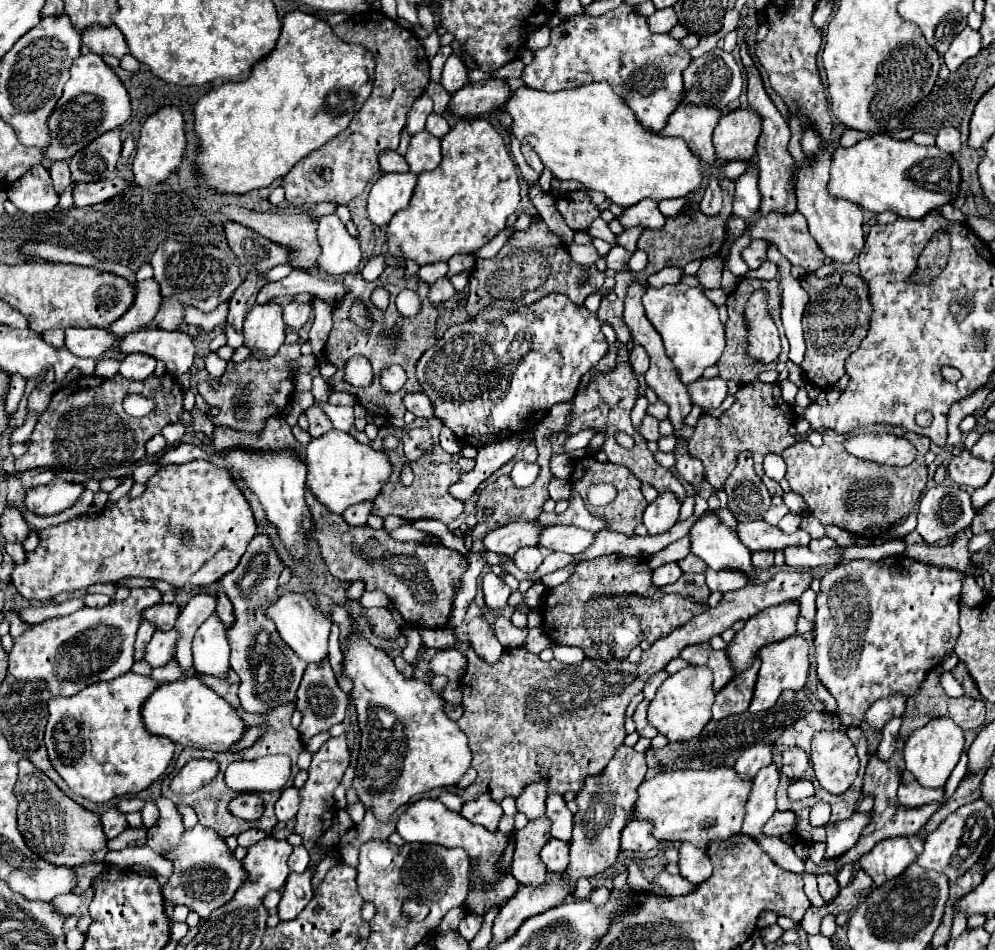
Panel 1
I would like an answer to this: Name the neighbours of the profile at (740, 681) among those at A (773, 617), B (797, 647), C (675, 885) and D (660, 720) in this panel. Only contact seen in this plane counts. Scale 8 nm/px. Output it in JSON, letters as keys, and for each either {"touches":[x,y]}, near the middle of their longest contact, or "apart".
{"A":{"touches":[746,668]},"B":{"touches":[755,683]},"C":"apart","D":{"touches":[712,705]}}

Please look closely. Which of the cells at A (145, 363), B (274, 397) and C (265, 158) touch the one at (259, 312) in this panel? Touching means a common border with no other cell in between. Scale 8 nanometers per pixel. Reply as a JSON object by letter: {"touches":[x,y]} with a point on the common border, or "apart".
{"A":"apart","B":{"touches":[268,357]},"C":"apart"}

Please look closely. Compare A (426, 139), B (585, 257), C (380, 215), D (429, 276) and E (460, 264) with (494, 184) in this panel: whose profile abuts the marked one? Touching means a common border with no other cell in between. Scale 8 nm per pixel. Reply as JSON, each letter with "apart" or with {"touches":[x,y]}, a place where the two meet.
{"A":{"touches":[438,164]},"B":"apart","C":{"touches":[407,205]},"D":{"touches":[434,262]},"E":{"touches":[462,253]}}

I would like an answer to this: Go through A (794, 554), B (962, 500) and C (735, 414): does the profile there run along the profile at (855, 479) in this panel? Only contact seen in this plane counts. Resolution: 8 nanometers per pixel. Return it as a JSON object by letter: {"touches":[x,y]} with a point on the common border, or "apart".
{"A":"apart","B":{"touches":[918,500]},"C":{"touches":[787,447]}}

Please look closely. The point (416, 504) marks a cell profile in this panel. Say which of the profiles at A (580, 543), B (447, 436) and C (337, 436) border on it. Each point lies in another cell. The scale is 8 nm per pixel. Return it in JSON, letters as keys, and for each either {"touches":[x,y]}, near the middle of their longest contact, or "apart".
{"A":"apart","B":{"touches":[442,447]},"C":{"touches":[388,478]}}

